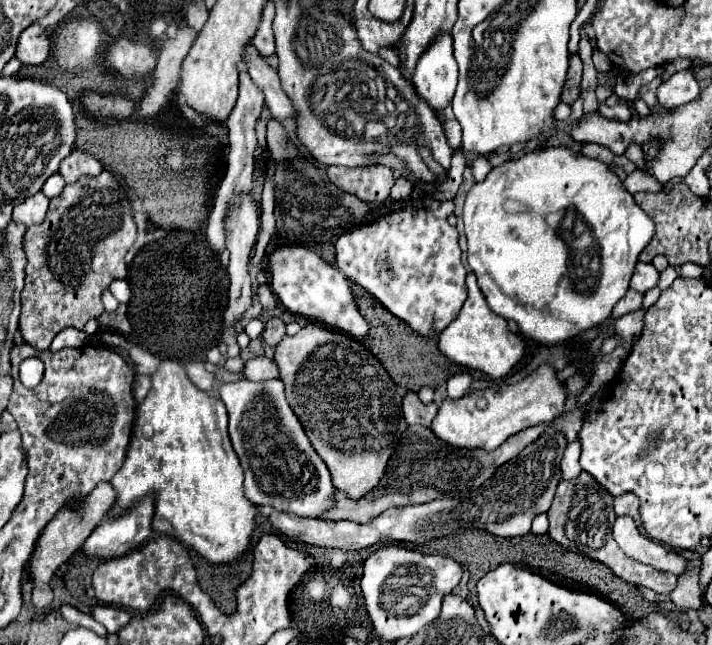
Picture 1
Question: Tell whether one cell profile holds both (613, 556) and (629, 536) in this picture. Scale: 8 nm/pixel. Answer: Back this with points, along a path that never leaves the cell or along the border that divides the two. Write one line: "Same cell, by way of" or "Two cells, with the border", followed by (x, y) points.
Two cells, with the border (616, 516), (612, 530), (613, 539), (627, 557), (677, 576)

